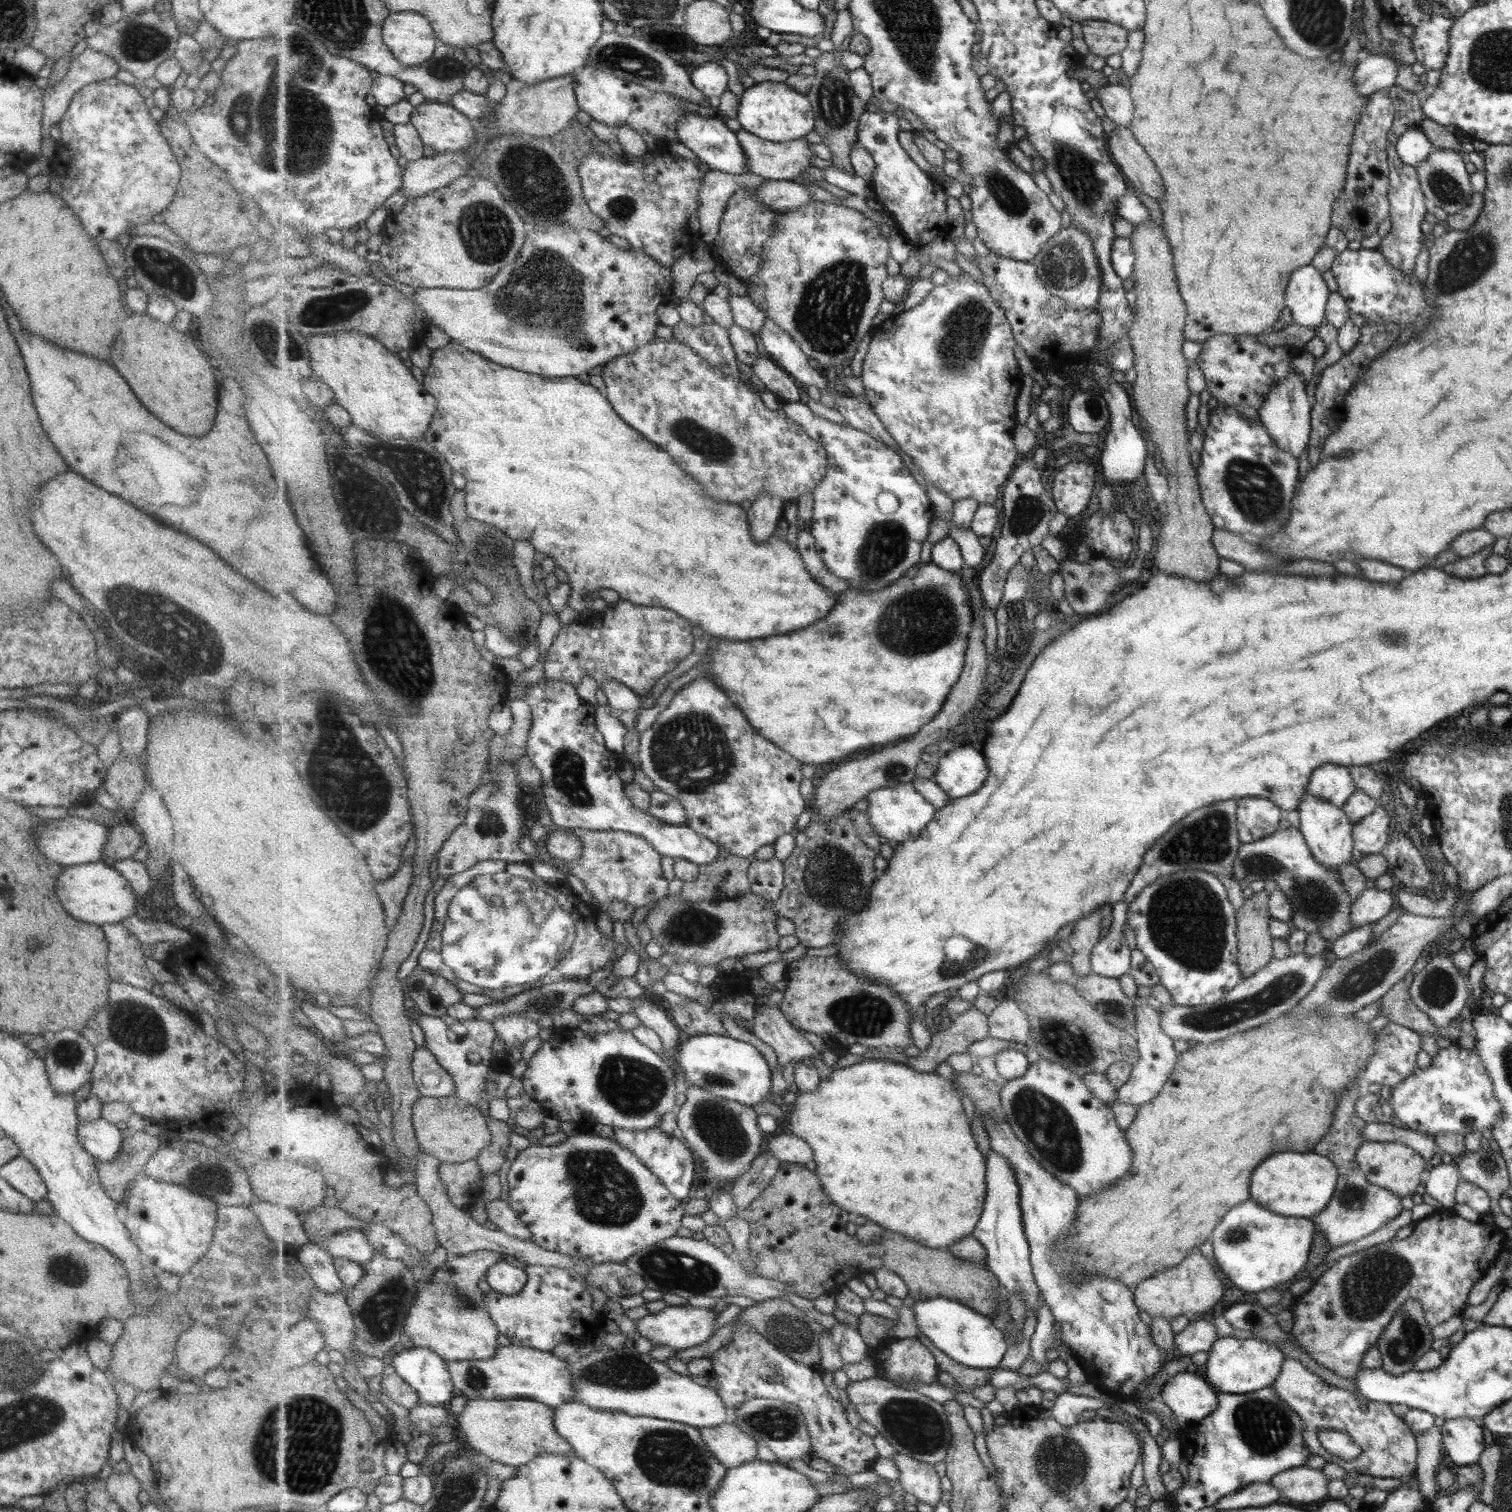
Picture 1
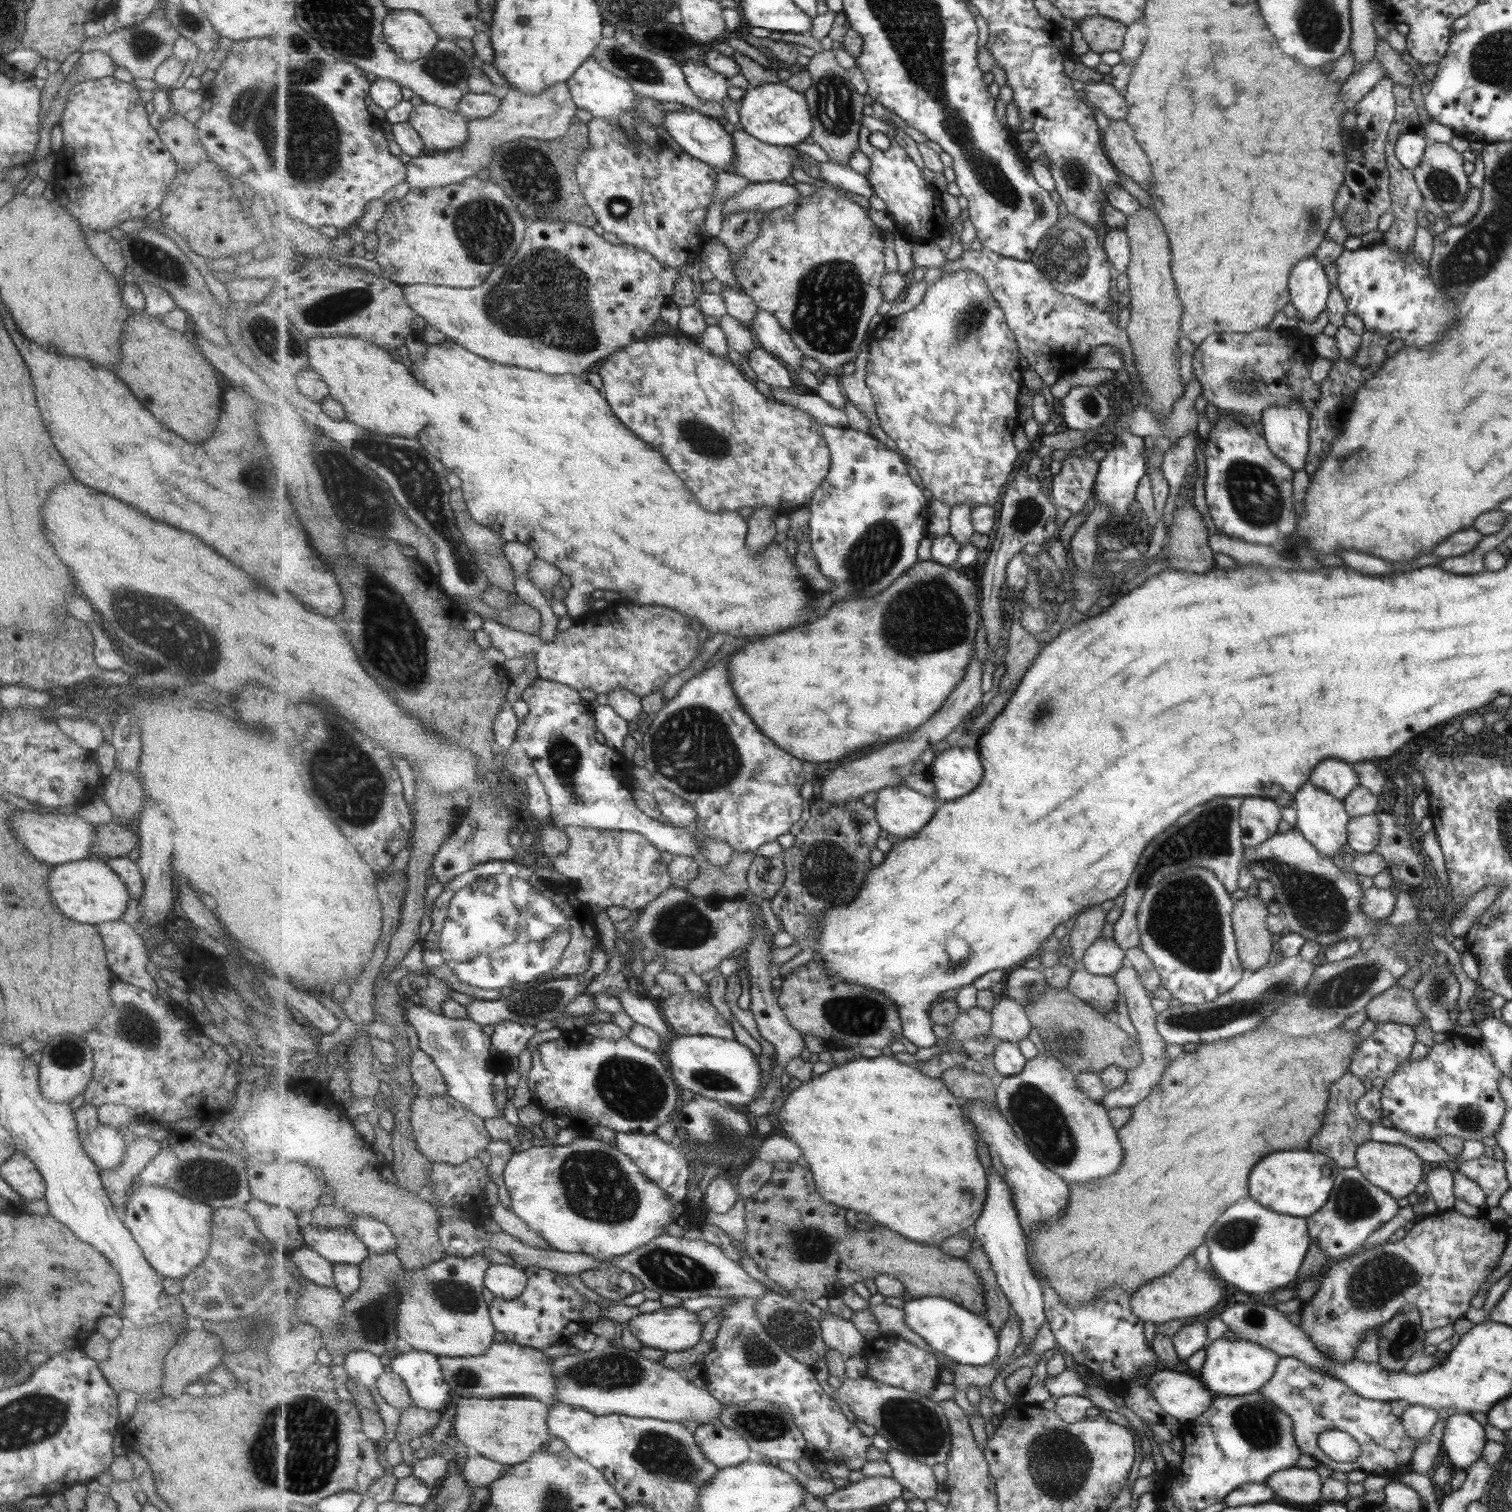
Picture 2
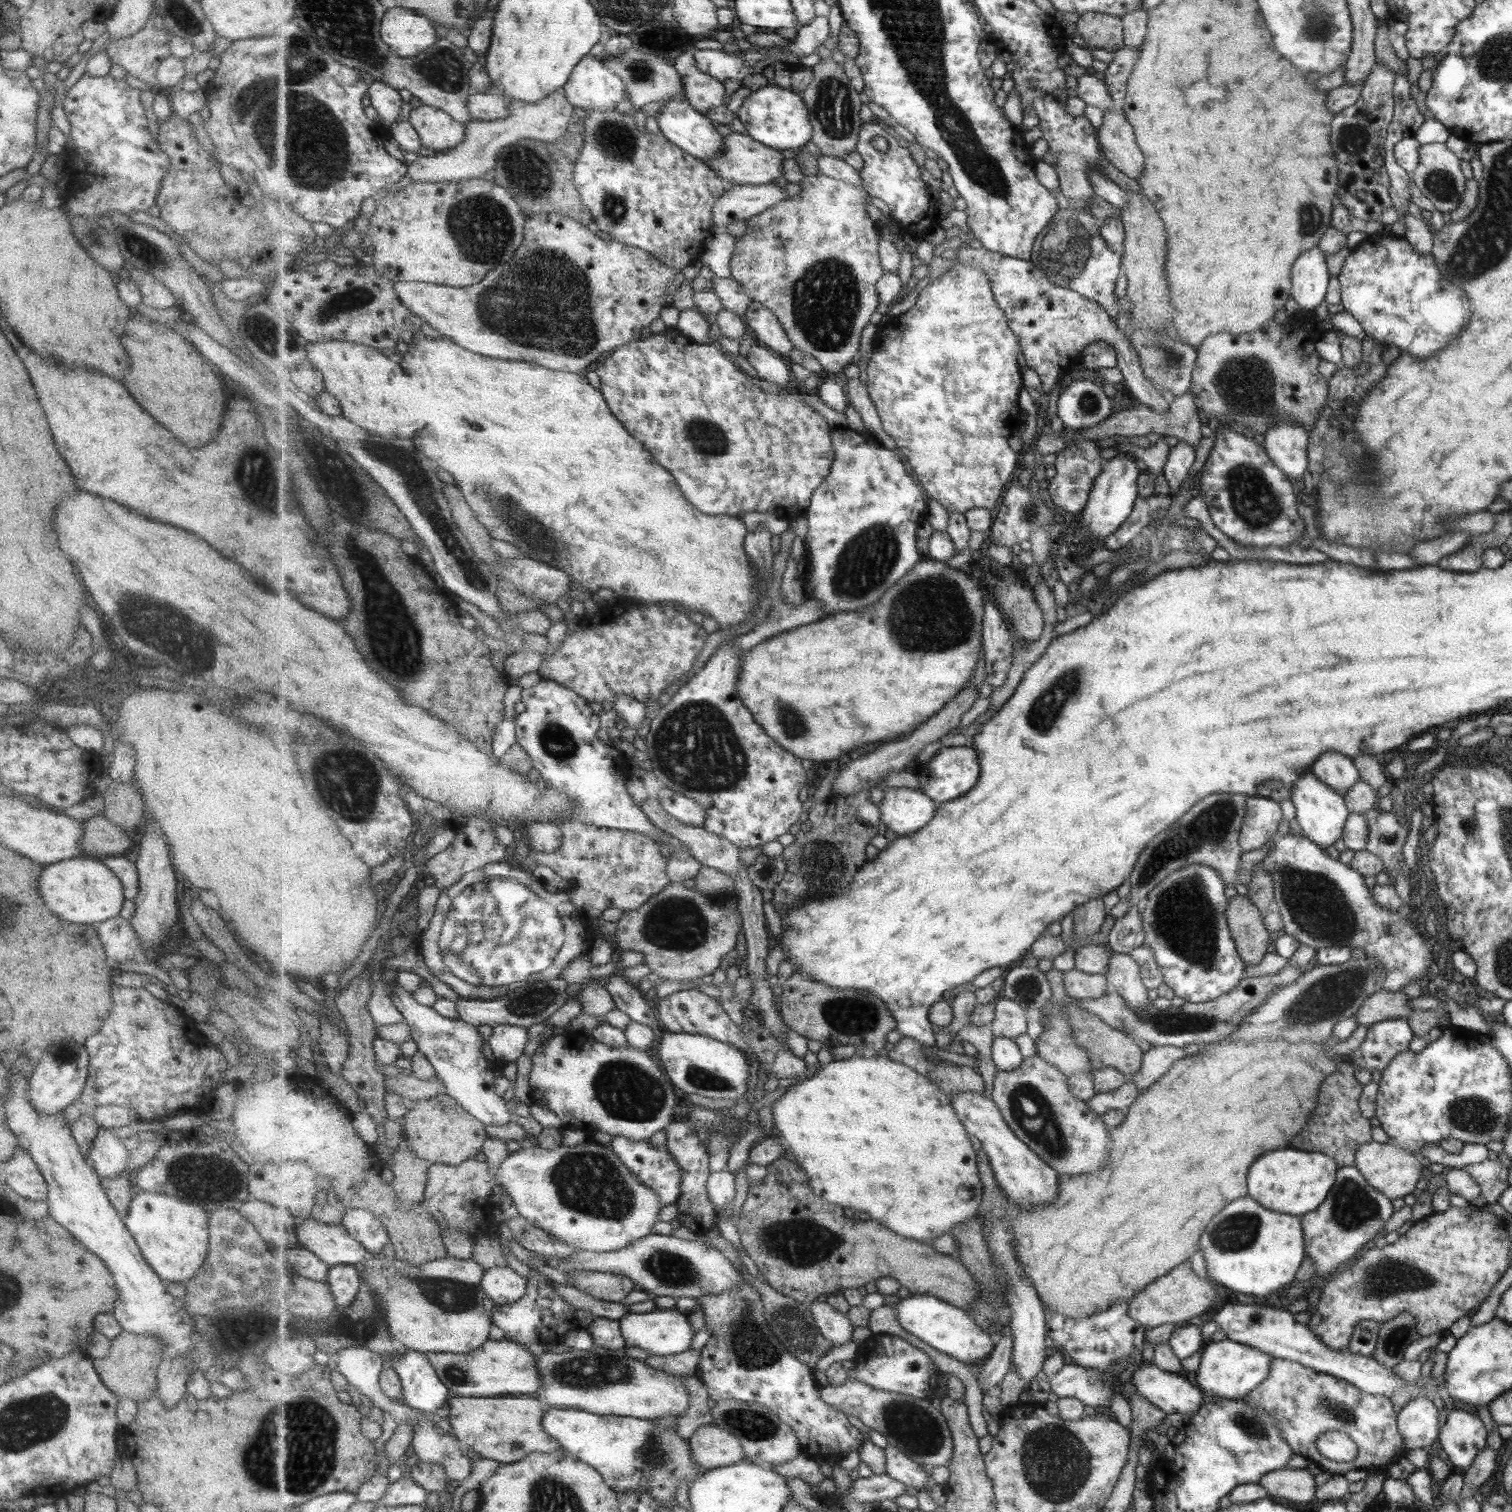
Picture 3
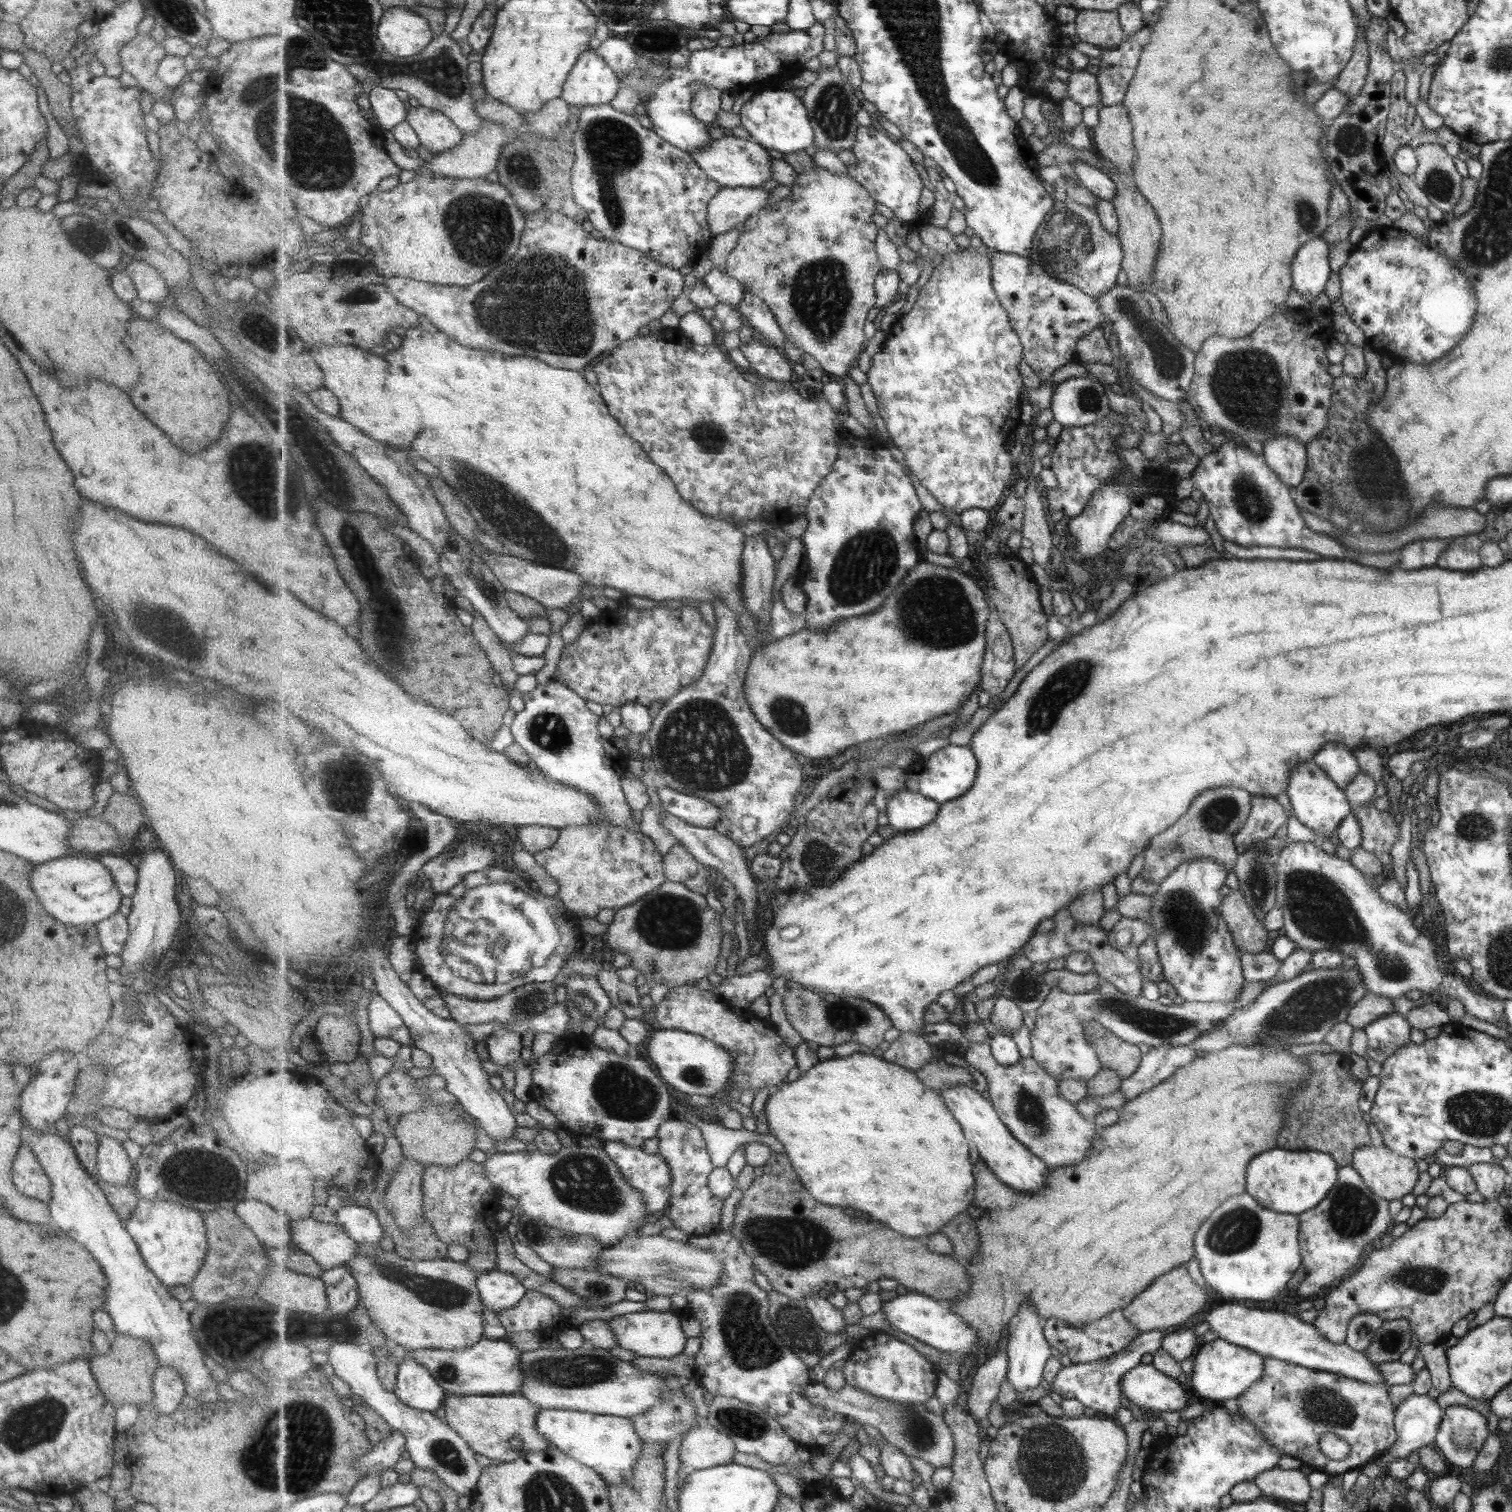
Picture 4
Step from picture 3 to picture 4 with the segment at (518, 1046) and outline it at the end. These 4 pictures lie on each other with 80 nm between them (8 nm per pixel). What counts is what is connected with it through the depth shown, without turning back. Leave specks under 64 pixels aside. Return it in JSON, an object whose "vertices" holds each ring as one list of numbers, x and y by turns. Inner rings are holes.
{"vertices":[[502,1026,486,1040,486,1043,492,1062,506,1068,519,1066,521,1050,523,1050,521,1034]]}

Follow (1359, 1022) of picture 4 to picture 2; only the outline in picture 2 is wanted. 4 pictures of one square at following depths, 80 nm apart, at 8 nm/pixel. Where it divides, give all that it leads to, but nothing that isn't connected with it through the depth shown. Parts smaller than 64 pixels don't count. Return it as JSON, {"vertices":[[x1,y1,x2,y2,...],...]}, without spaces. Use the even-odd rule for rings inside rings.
{"vertices":[[1395,984,1372,996,1363,1011,1369,1022,1396,1022,1413,1028,1423,1018,1414,1005,1415,1001,1412,991]]}

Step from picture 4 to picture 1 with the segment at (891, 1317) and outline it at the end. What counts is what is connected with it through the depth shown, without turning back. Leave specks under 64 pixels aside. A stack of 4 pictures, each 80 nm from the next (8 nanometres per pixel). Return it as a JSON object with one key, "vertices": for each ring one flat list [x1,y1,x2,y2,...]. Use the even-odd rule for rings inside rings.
{"vertices":[[943,1297,917,1301,912,1311,918,1330,959,1364,969,1368,997,1368,1008,1352,1007,1334,997,1328,991,1316,977,1312,959,1301]]}

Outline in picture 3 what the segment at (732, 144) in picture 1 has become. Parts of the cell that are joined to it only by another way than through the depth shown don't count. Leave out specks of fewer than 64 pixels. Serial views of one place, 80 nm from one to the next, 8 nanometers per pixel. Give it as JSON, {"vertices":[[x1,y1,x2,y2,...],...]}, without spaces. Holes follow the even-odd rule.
{"vertices":[[679,95,674,99,661,102,664,105,657,115,657,123,662,134,673,144,704,161,719,156,724,151,725,137,719,134,715,129,715,124,709,117,696,112,696,109,685,95]]}

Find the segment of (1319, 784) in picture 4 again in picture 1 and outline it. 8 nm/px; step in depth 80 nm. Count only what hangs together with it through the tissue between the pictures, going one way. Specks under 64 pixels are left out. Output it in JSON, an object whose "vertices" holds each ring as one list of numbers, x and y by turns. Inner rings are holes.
{"vertices":[[1304,793,1300,801,1300,806,1296,810,1299,815,1297,829,1303,834,1305,844,1308,845,1312,857,1319,864,1329,867,1332,871,1337,871,1339,864,1350,860,1354,842,1351,822,1345,816,1342,808,1329,804,1325,799]]}

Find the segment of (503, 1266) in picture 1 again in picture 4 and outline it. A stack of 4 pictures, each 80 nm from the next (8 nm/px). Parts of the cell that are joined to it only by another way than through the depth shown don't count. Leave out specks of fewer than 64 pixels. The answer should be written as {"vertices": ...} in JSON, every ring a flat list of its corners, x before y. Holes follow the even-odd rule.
{"vertices":[[498,1269,479,1275,477,1286,485,1307,497,1313,517,1307,528,1292,515,1276]]}

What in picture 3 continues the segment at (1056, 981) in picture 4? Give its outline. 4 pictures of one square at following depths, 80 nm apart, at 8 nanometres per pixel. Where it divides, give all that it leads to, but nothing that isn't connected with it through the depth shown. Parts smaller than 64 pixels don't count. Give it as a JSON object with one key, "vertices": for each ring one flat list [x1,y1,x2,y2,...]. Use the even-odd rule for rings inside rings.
{"vertices":[[1076,968,1064,972,1064,985,1075,999,1100,997,1109,987,1103,973,1085,974]]}

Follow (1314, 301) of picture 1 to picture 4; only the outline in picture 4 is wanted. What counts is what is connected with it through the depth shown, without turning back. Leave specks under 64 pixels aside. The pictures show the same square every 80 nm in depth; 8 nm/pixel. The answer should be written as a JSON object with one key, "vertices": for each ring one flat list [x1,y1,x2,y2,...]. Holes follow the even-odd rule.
{"vertices":[[1322,237,1304,242,1292,260,1293,288,1307,302,1313,302,1329,276,1327,244]]}

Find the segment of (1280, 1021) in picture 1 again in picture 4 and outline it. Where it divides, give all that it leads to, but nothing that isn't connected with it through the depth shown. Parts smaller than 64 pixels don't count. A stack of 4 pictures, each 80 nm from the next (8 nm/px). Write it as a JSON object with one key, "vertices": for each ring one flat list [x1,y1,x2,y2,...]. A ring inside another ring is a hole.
{"vertices":[[1233,1044,1223,1050,1215,1052,1207,1052,1201,1057,1195,1057,1185,1066,1180,1066,1175,1072,1161,1081,1157,1086,1151,1088,1147,1092,1138,1094,1135,1098,1126,1101,1118,1109,1118,1119,1115,1124,1108,1127,1098,1128,1097,1134,1092,1138,1093,1148,1089,1148,1085,1160,1081,1160,1079,1164,1073,1166,1059,1166,1059,1168,1051,1169,1047,1176,1047,1186,1037,1192,1037,1194,1029,1194,1029,1192,1017,1192,1011,1189,1007,1184,1003,1184,994,1171,987,1167,985,1161,979,1159,975,1164,975,1178,977,1180,977,1188,975,1188,975,1200,970,1202,967,1213,977,1222,979,1236,981,1238,981,1246,979,1246,979,1256,975,1256,970,1260,971,1264,966,1267,966,1271,971,1276,971,1292,967,1296,963,1296,961,1300,953,1300,946,1302,953,1312,956,1312,965,1322,975,1329,978,1334,978,1345,972,1348,973,1356,957,1356,957,1360,961,1363,960,1369,962,1373,971,1376,974,1372,974,1364,977,1362,977,1354,979,1350,999,1350,1004,1342,1006,1342,1006,1334,1012,1318,1015,1318,1023,1304,1031,1304,1042,1324,1044,1325,1050,1318,1060,1318,1071,1326,1079,1326,1081,1324,1091,1324,1104,1318,1111,1311,1125,1308,1132,1303,1141,1292,1148,1288,1154,1279,1159,1275,1164,1275,1175,1267,1184,1265,1191,1256,1195,1255,1195,1244,1193,1244,1193,1234,1197,1232,1201,1224,1211,1214,1211,1210,1215,1210,1223,1200,1227,1200,1229,1196,1241,1194,1245,1190,1245,1166,1251,1160,1251,1156,1265,1152,1269,1148,1275,1148,1275,1134,1281,1126,1281,1118,1279,1112,1275,1110,1281,1108,1283,1100,1287,1098,1287,1092,1291,1090,1291,1086,1295,1088,1301,1078,1307,1074,1307,1068,1297,1062,1297,1056,1289,1054,1288,1046,1239,1046]]}

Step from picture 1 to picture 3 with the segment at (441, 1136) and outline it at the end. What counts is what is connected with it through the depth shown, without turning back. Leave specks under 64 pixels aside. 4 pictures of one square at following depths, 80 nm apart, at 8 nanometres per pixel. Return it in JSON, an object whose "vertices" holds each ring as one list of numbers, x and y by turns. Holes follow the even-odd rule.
{"vertices":[[443,1091,429,1099,413,1102,401,1121,411,1151,432,1165,442,1163,460,1166,463,1162,474,1159,475,1154,482,1151,485,1139,489,1138,485,1124]]}

